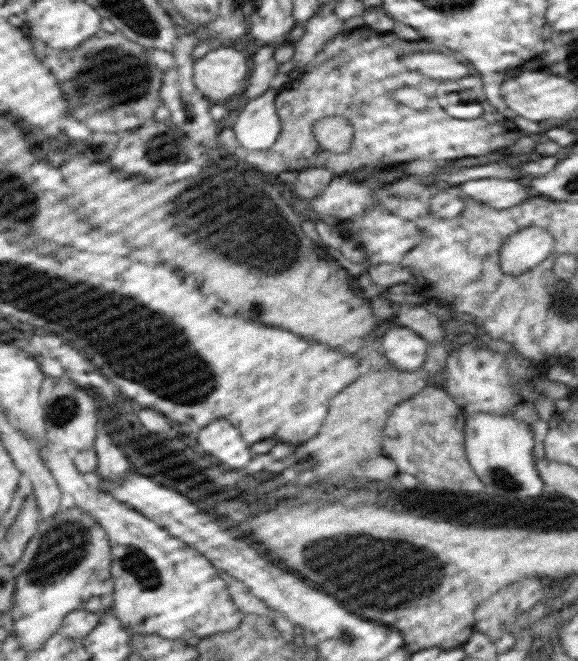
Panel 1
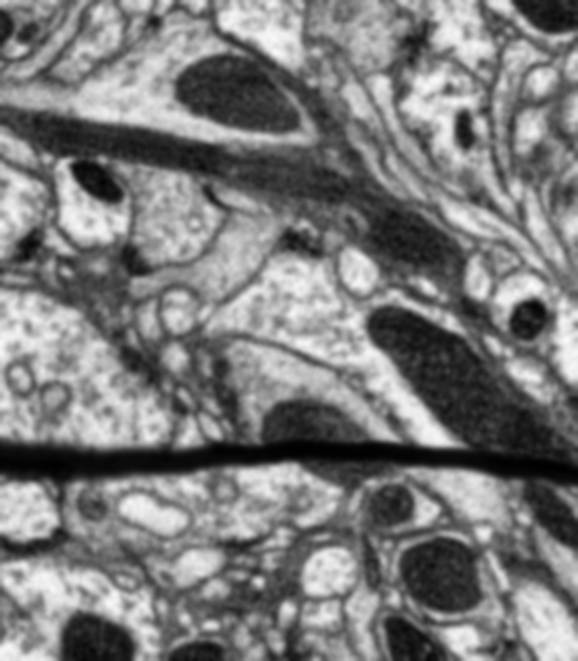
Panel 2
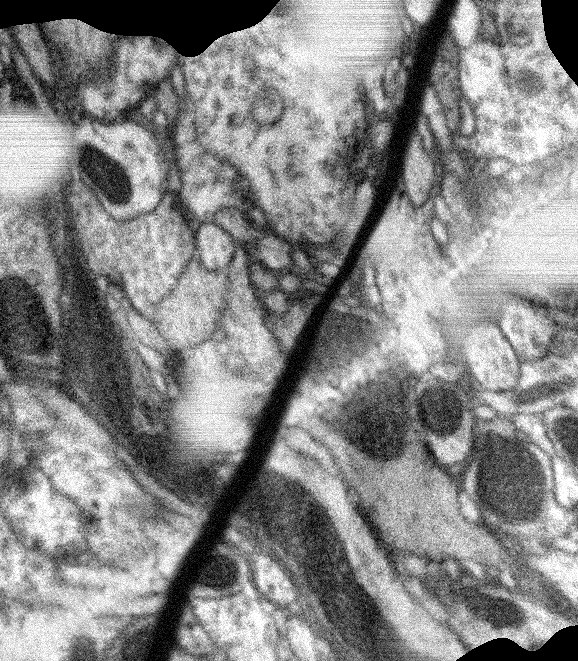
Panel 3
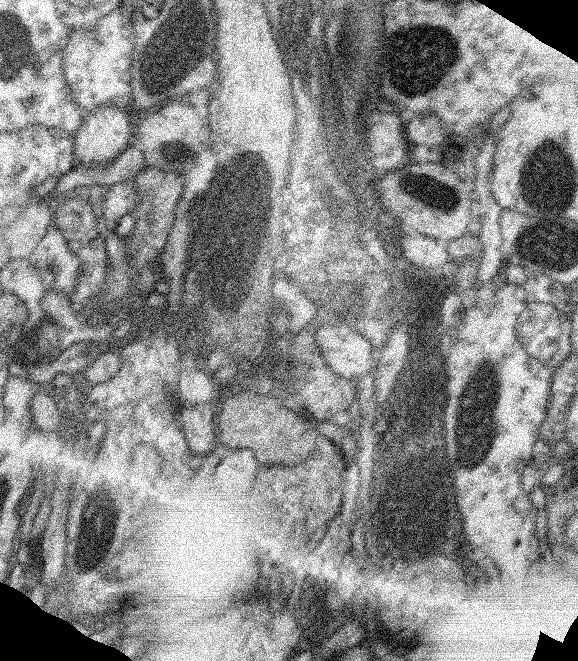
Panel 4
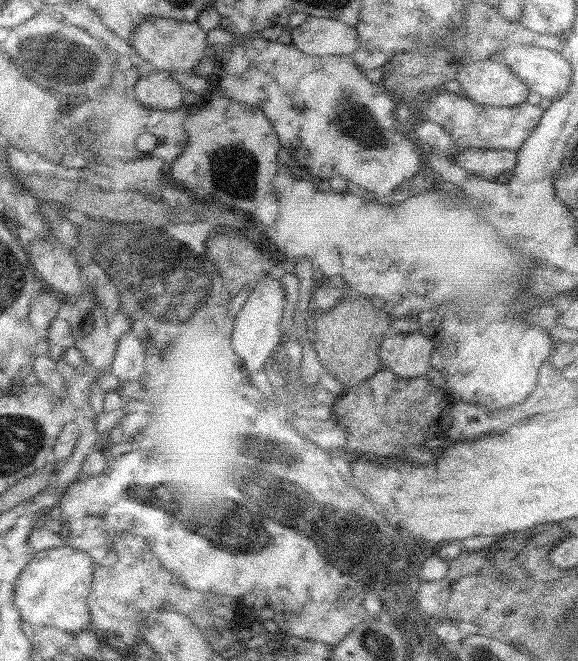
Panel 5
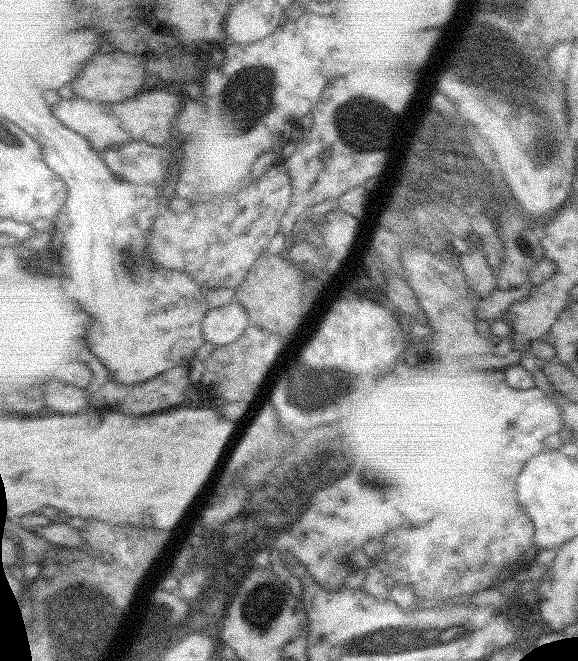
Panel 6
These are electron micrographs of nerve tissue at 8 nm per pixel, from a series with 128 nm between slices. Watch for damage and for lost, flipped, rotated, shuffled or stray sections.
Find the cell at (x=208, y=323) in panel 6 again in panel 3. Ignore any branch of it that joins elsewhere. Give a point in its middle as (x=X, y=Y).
(x=214, y=248)

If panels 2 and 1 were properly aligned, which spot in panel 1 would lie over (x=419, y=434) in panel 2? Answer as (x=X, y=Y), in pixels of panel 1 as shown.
(x=154, y=275)

